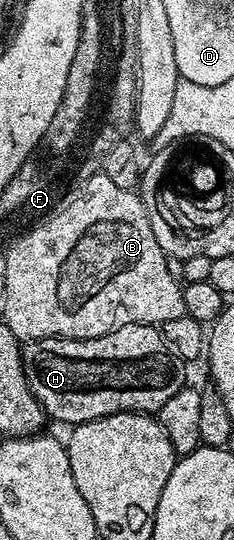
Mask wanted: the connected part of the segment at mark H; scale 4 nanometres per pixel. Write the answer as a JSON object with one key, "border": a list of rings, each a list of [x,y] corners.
{"border":[[[128,324],[122,328],[117,328],[113,332],[109,332],[106,336],[99,338],[91,338],[90,340],[34,340],[26,343],[21,349],[21,365],[25,371],[27,378],[27,386],[31,386],[31,394],[35,394],[37,401],[41,403],[41,407],[45,409],[46,417],[57,420],[62,420],[63,423],[69,424],[68,426],[76,426],[83,422],[91,422],[98,420],[104,416],[111,414],[119,414],[120,412],[144,412],[146,414],[155,414],[163,406],[165,402],[175,398],[175,394],[179,394],[179,390],[186,387],[187,380],[185,380],[185,372],[183,369],[182,361],[174,356],[173,351],[169,349],[169,345],[165,343],[164,338],[161,336],[160,327],[151,324]]]}

